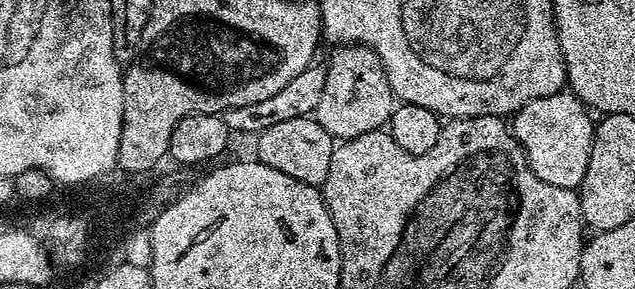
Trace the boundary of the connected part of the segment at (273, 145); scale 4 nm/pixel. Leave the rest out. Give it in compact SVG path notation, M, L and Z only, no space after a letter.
M314 117L281 120L281 124L269 124L269 128L254 135L254 157L269 168L277 168L277 172L285 172L285 176L293 176L293 180L301 180L301 184L323 187L325 176L329 176L329 163L333 161L333 152L337 145Z

